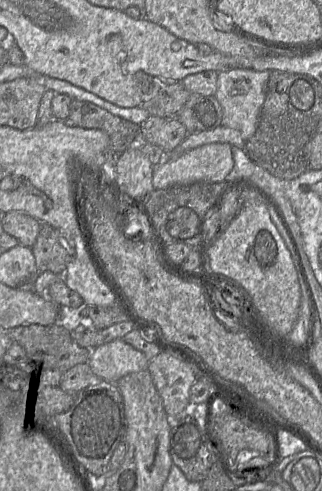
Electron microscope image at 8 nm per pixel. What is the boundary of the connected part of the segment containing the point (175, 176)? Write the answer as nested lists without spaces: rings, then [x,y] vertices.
[[[210,143],[187,151],[176,159],[154,165],[153,186],[166,189],[175,185],[190,185],[199,182],[221,182],[234,179],[232,146],[228,143]]]

